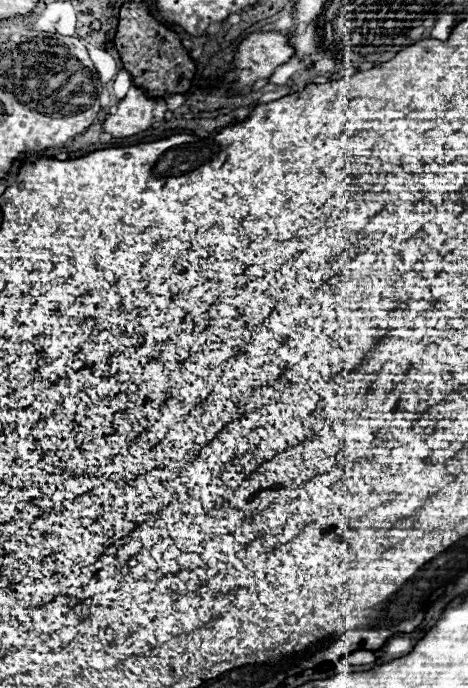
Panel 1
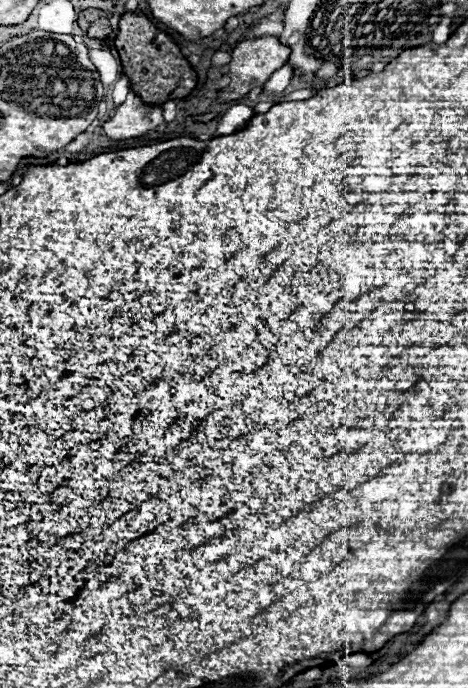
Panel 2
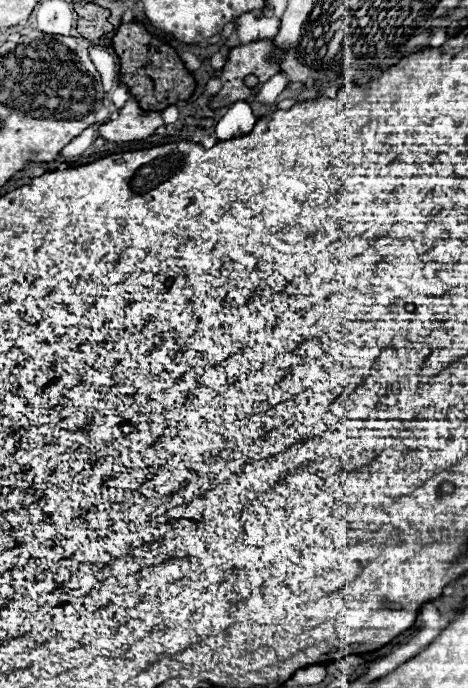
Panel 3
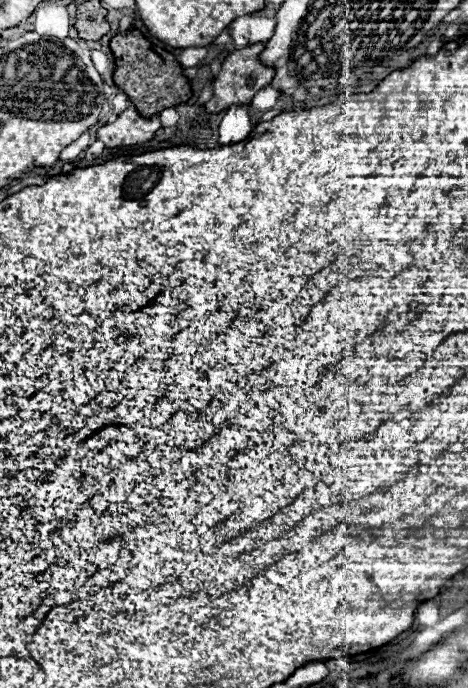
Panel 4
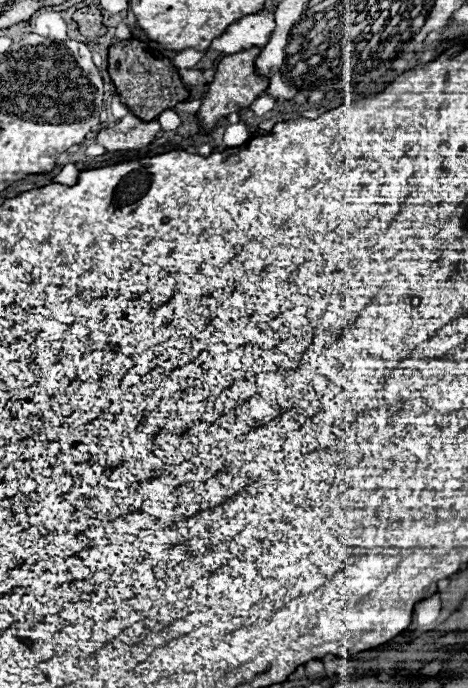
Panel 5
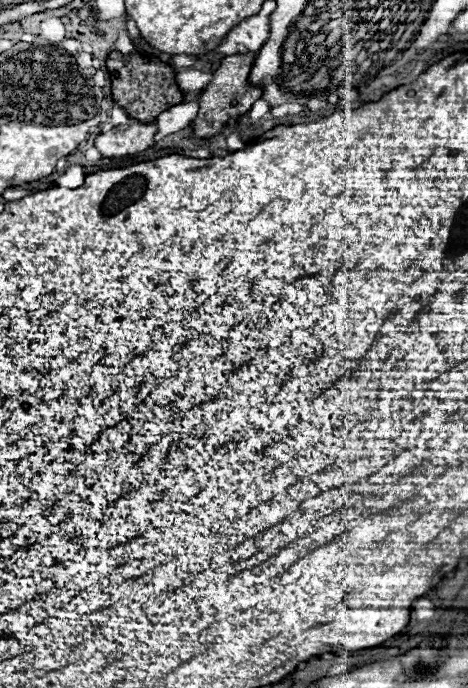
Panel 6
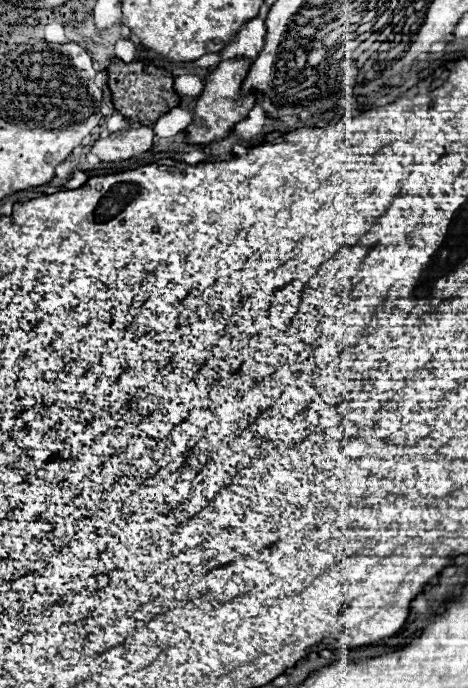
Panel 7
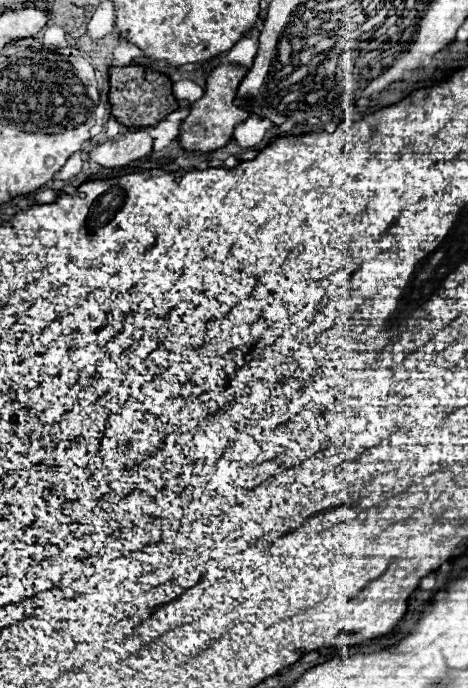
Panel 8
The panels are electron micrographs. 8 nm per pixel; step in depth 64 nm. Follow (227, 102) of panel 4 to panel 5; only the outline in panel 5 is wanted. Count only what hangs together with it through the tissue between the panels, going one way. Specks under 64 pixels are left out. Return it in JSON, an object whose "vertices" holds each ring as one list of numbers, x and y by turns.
{"vertices":[[250,48,250,50,238,52,238,54,224,56,220,60,220,64,216,68,216,74,214,74,214,82,208,84,202,108,198,112,198,122,200,122,200,132,202,134,210,134,216,128,216,124,220,120,224,120,228,114,250,108,250,104,258,96,264,94,264,90,268,88,268,78,260,78,254,70,254,60,256,60,258,54,260,54,260,48]]}

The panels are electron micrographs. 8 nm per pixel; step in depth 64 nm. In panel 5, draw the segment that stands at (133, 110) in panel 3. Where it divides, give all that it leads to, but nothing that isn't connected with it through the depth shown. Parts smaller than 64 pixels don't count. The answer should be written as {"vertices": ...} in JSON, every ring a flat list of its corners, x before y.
{"vertices":[[128,114,116,126,100,130,96,142,104,146,108,152,128,152,146,148,156,138,158,132,160,124,156,120,144,122,134,114]]}

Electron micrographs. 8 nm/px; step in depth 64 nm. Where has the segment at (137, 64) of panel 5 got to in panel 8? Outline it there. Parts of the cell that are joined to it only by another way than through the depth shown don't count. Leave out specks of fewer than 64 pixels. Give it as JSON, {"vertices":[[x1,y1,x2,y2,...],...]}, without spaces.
{"vertices":[[112,66,110,68,110,114,116,118,122,126,128,128,148,128,156,126,160,120,164,120,168,114,178,110,178,102,172,96,172,82,168,76,146,70,142,66]]}

